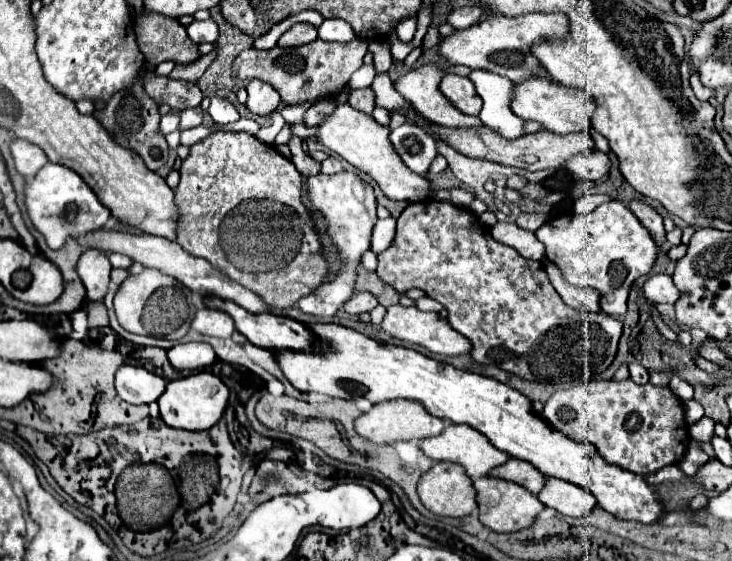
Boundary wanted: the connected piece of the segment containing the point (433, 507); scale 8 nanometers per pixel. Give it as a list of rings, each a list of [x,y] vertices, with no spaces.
[[[434,463],[434,467],[420,477],[418,495],[422,505],[434,515],[468,515],[476,507],[476,489],[462,465],[456,463]]]

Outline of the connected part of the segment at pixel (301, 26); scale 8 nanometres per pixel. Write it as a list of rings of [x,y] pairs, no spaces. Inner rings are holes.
[[[294,23],[278,41],[278,47],[300,47],[318,39],[318,31],[310,23]]]

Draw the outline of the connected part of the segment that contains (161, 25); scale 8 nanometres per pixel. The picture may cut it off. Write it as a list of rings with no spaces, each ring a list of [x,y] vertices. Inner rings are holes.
[[[144,9],[136,17],[136,39],[146,61],[154,67],[162,61],[192,63],[200,57],[198,45],[190,41],[186,27],[168,15],[160,15]]]

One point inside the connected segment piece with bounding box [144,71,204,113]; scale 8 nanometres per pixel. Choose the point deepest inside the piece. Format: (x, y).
(180, 95)

